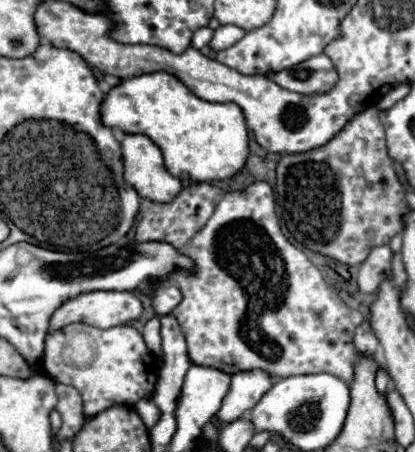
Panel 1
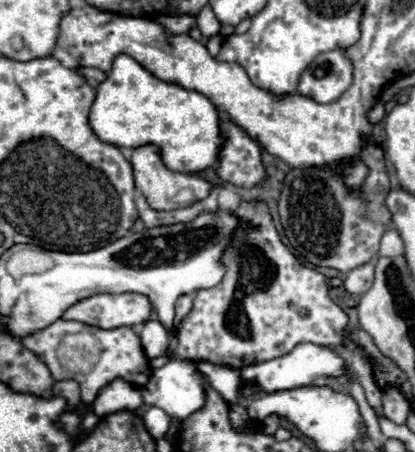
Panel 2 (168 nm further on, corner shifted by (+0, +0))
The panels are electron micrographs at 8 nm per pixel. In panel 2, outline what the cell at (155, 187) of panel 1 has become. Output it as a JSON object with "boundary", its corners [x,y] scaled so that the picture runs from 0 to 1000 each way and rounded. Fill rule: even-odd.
{"boundary":[[[337,321],[337,325],[318,330],[318,369],[323,369],[328,418],[352,436],[357,454],[366,454],[366,462],[381,462],[381,467],[429,462],[429,458],[458,454],[467,445],[482,445],[501,434],[506,414],[511,414],[480,387],[448,387],[448,383],[410,378],[395,365],[395,356],[386,347],[386,330],[376,330],[376,321]],[[439,423],[458,423],[458,440],[424,440]]]}

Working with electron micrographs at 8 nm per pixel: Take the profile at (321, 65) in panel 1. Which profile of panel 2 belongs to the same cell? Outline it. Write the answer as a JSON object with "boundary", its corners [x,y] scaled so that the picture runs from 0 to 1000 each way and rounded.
{"boundary":[[[800,108],[800,113],[786,113],[786,117],[771,117],[747,153],[737,153],[723,170],[723,184],[718,184],[718,206],[733,210],[733,215],[747,215],[757,219],[761,228],[800,228],[810,223],[839,192],[848,188],[848,139],[829,126],[829,113],[824,108]]]}

